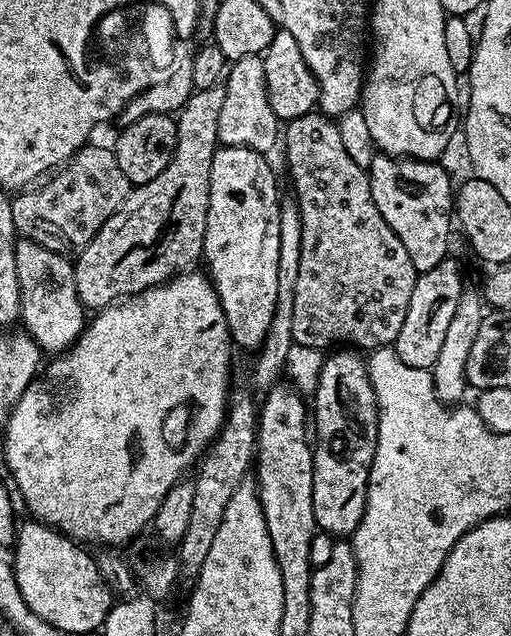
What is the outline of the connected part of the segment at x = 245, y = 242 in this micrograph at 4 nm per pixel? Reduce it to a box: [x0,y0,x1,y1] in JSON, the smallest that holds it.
[202,145,280,351]

